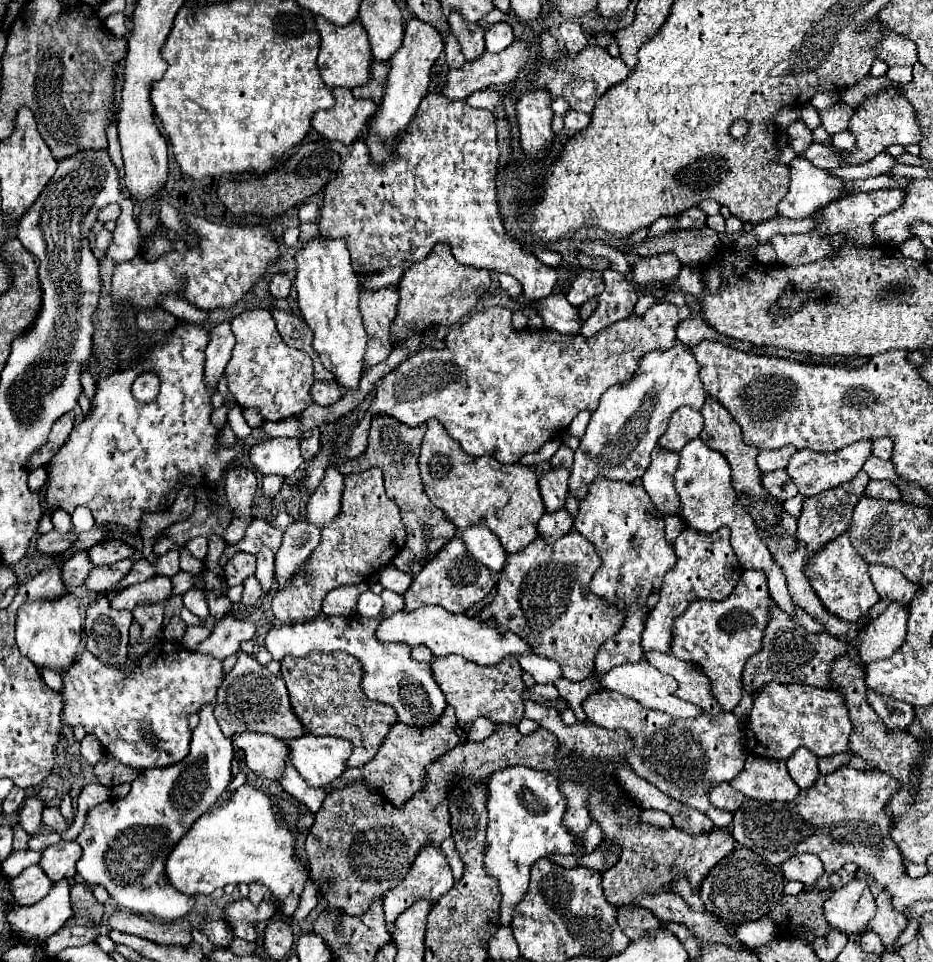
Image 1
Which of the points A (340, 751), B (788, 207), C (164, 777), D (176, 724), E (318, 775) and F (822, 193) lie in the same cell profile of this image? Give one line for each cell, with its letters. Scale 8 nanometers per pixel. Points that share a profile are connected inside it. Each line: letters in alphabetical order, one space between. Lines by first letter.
A E
B F
C
D

